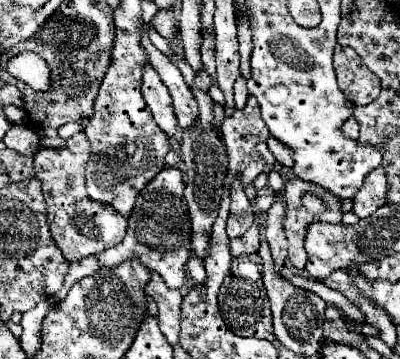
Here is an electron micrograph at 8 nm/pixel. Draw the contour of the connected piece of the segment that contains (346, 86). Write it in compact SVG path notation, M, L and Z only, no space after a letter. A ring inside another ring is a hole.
M336 45L334 67L338 75L338 87L356 105L368 105L380 95L380 79L364 67L362 59L350 47Z

